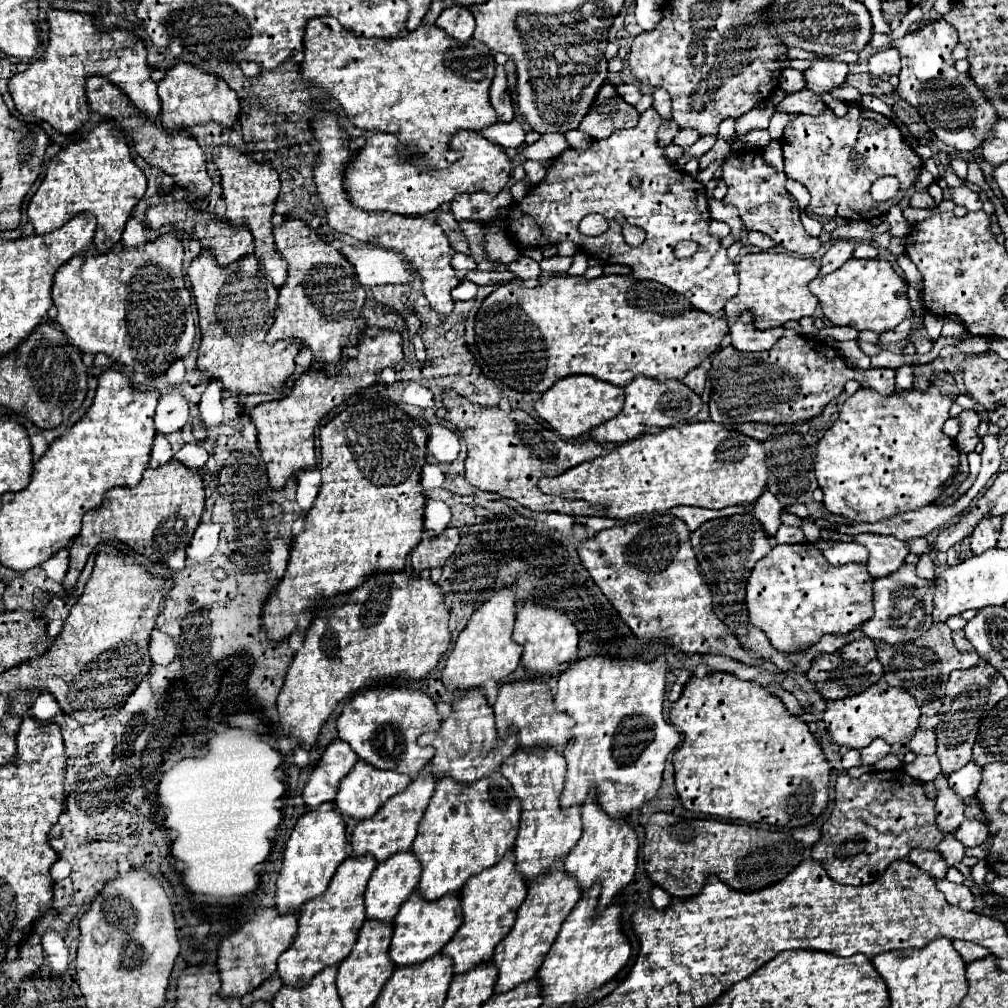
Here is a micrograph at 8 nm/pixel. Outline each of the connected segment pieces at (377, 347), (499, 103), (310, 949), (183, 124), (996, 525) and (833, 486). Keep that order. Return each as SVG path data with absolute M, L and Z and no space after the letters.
M380 330L374 336L362 336L358 354L334 376L328 376L326 372L308 372L302 374L294 388L270 402L258 404L250 416L258 428L258 448L262 452L262 458L266 462L268 470L268 484L274 490L284 488L288 478L294 476L298 470L314 470L316 458L314 458L314 428L318 422L332 412L336 406L344 404L350 396L358 394L364 388L370 388L378 380L376 370L384 370L388 366L396 366L398 360L402 360L402 338L398 332L392 330Z
M496 66L496 74L490 84L490 104L496 110L500 122L510 122L514 118L508 84L506 84L506 70L502 66Z
M372 856L346 858L336 876L332 878L328 890L312 898L298 914L298 934L292 946L278 958L278 976L286 986L302 988L326 966L338 966L354 948L358 932L364 924L364 890L370 880L376 860Z
M184 62L166 72L166 78L158 82L158 96L162 102L162 112L160 112L162 128L166 132L188 130L192 126L204 126L208 122L214 122L222 128L232 128L240 112L240 102L236 92L220 76L208 74L200 68L192 68Z
M984 516L984 520L980 520L980 524L974 528L972 536L970 536L970 548L974 554L982 554L988 548L996 546L998 540L998 532L1000 532L1000 518L998 516Z
M932 384L928 390L908 390L904 394L880 396L872 388L860 388L842 404L838 420L826 430L816 452L816 480L824 492L824 506L832 514L842 514L854 522L880 522L902 512L932 504L940 496L940 486L958 474L958 448L942 432L952 400Z

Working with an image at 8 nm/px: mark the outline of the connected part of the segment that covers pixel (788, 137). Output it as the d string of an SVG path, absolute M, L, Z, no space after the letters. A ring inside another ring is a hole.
M848 102L848 114L844 118L834 116L832 108L826 108L820 116L794 116L782 136L784 150L784 172L788 178L804 184L812 196L808 204L810 214L820 216L840 216L846 220L872 220L890 210L892 204L900 202L904 192L916 182L922 170L922 158L906 144L900 130L890 124L892 120L860 106L858 102ZM856 150L864 154L864 166L858 168L848 160L848 154ZM892 174L900 178L900 192L894 200L872 204L870 184L878 176Z

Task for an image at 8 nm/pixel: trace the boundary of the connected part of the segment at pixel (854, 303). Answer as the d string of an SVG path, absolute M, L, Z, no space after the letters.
M852 258L836 272L814 278L808 286L810 286L810 292L820 300L820 308L824 316L834 326L886 332L886 330L894 330L904 318L912 316L910 298L906 292L908 286L896 274L896 270L886 258L872 258L872 260Z

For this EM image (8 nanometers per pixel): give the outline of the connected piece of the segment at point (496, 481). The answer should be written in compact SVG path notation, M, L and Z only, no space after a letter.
M444 390L442 406L436 410L440 420L452 422L460 436L468 444L466 458L466 480L480 488L498 492L502 498L518 500L522 506L536 512L564 512L564 514L584 514L600 516L600 508L590 506L580 500L564 500L560 496L546 496L538 490L536 482L542 476L558 476L584 460L594 460L602 454L602 446L594 440L586 444L574 444L560 438L552 428L534 420L524 410L504 412L496 406L472 404L454 390Z

